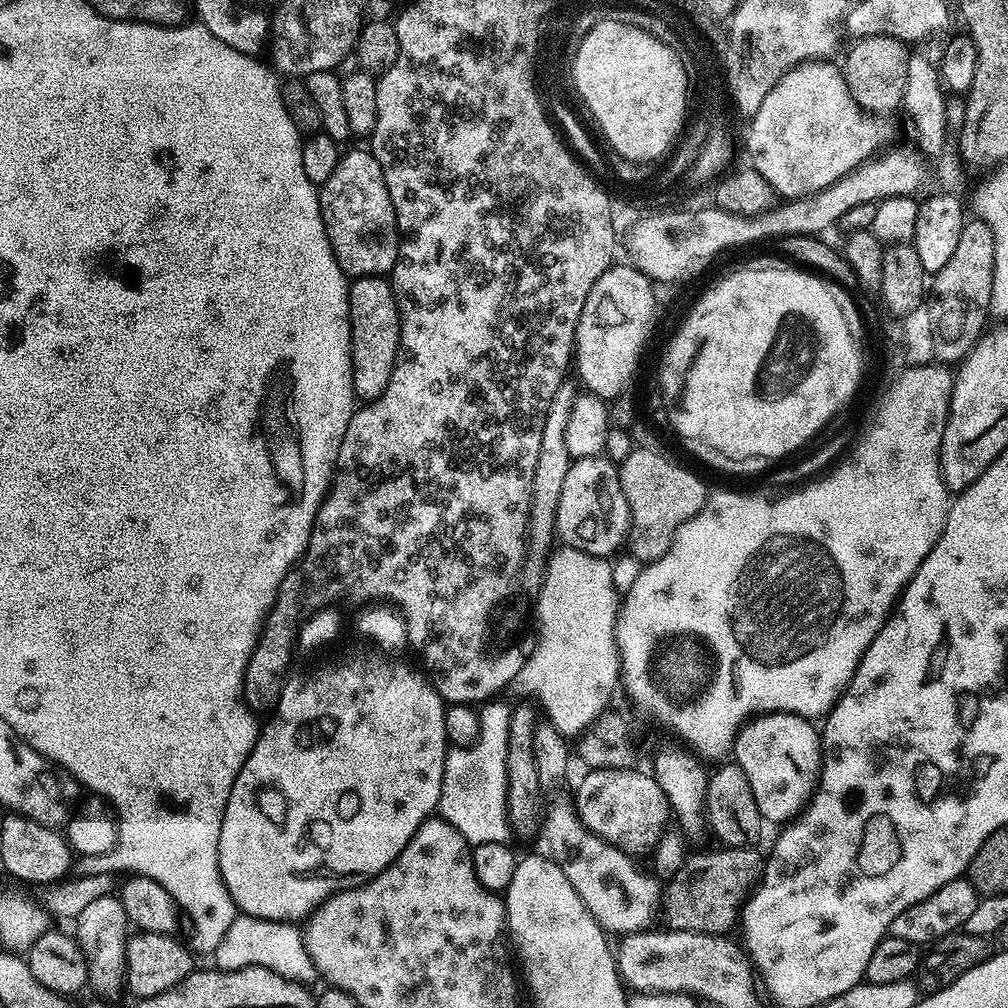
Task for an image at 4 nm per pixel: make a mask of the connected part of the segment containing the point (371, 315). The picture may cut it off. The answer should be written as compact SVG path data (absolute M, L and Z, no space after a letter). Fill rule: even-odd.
M358 276L348 285L348 321L350 322L350 334L352 335L352 391L355 399L360 402L376 400L386 390L386 386L392 377L392 371L396 365L396 357L400 355L400 311L396 305L396 295L391 283L384 276Z

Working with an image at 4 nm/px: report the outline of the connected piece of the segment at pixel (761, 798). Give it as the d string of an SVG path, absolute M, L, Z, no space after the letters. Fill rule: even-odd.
M765 712L756 714L751 717L740 728L736 734L736 742L734 745L734 763L740 767L742 774L746 774L746 782L750 782L750 790L754 790L754 802L758 802L758 810L763 814L765 821L780 820L779 822L788 822L793 819L807 805L812 797L812 793L816 791L816 785L820 779L820 762L822 759L822 736L811 719L806 716L799 716L793 712Z

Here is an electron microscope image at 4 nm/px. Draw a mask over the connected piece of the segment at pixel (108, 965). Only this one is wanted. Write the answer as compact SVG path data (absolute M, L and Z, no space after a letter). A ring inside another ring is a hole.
M103 896L90 902L74 921L74 934L84 947L88 958L88 984L102 998L113 998L125 987L124 963L130 935L128 915L122 902L115 896Z

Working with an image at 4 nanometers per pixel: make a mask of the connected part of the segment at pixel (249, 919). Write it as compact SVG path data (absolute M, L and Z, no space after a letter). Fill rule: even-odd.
M237 914L230 922L230 930L216 947L215 967L221 972L241 972L243 968L265 968L285 976L287 980L298 980L311 985L314 967L305 944L305 933L295 923L283 920L263 920L253 916Z

